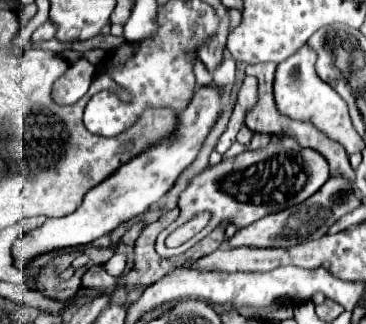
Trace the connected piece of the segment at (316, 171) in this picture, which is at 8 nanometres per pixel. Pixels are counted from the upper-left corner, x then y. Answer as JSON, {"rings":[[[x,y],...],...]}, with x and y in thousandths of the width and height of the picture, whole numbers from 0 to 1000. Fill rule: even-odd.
{"rings":[[[762,417],[762,435],[751,435],[751,441],[740,435],[730,454],[713,454],[697,466],[669,466],[626,497],[566,515],[555,534],[544,534],[533,552],[522,552],[516,577],[489,608],[495,664],[484,670],[478,688],[467,688],[456,707],[445,707],[434,719],[423,769],[440,793],[495,787],[516,762],[527,762],[538,744],[549,744],[560,725],[571,725],[604,682],[626,676],[648,701],[675,701],[724,664],[740,664],[768,645],[828,627],[839,608],[866,596],[893,552],[899,552],[899,503],[877,472],[817,454],[817,441],[811,441],[811,429],[801,429],[801,417]],[[549,651],[577,657],[577,688],[566,688],[566,701],[555,713],[544,713],[527,738],[516,738],[495,762],[456,769],[451,731],[467,713],[478,713],[489,694],[527,676]]]}

